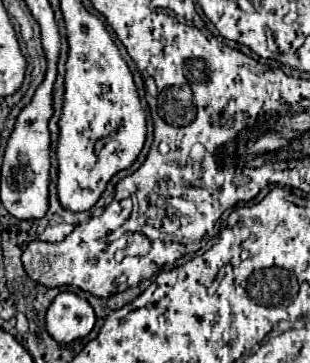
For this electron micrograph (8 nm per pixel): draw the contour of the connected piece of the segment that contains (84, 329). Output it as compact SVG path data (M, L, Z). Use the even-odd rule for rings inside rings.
M65 291L59 293L47 309L47 333L57 343L71 343L91 333L95 325L93 307L85 297Z

